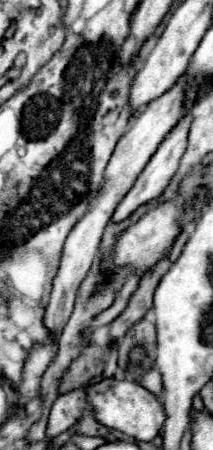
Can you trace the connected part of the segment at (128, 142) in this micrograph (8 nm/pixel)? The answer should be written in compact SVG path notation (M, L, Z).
M183 74L175 82L175 88L171 88L163 96L159 96L159 100L151 100L151 104L147 104L147 108L143 108L143 112L139 112L139 116L133 118L131 126L127 128L127 132L117 142L117 148L115 148L115 152L113 152L113 156L107 164L107 170L105 170L103 188L95 196L89 212L75 224L75 228L67 236L67 242L65 242L65 248L63 248L61 266L59 266L59 272L53 280L51 302L45 310L45 320L43 320L43 324L53 332L53 336L61 334L65 322L69 320L69 316L73 312L77 288L83 282L83 278L87 276L87 272L89 272L89 268L91 268L91 264L97 256L101 234L103 234L105 226L111 222L111 216L113 216L115 208L119 206L123 196L131 190L137 176L141 174L141 170L149 162L149 158L155 154L159 144L165 140L167 132L171 132L171 128L175 128L175 124L183 118L183 108L187 108L187 104L185 104L187 102L187 86L189 86L189 80L187 80L187 74Z

